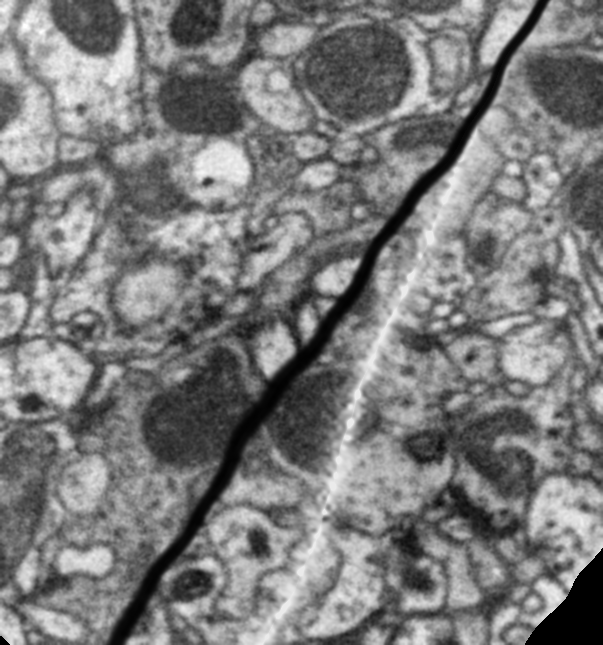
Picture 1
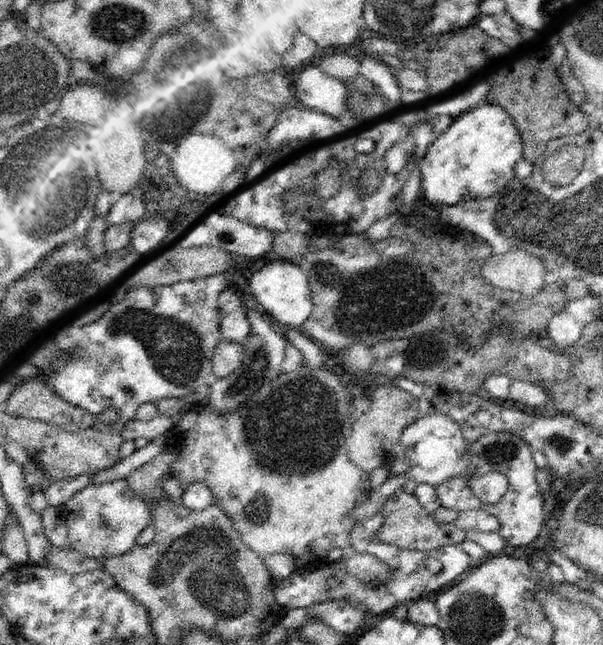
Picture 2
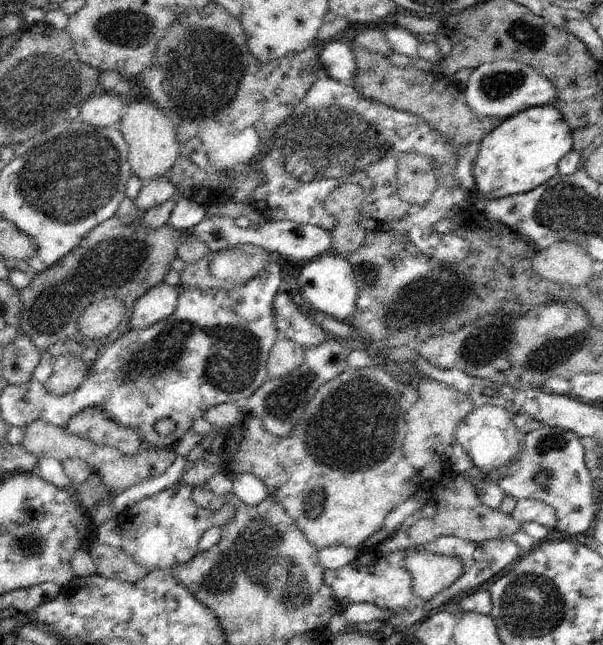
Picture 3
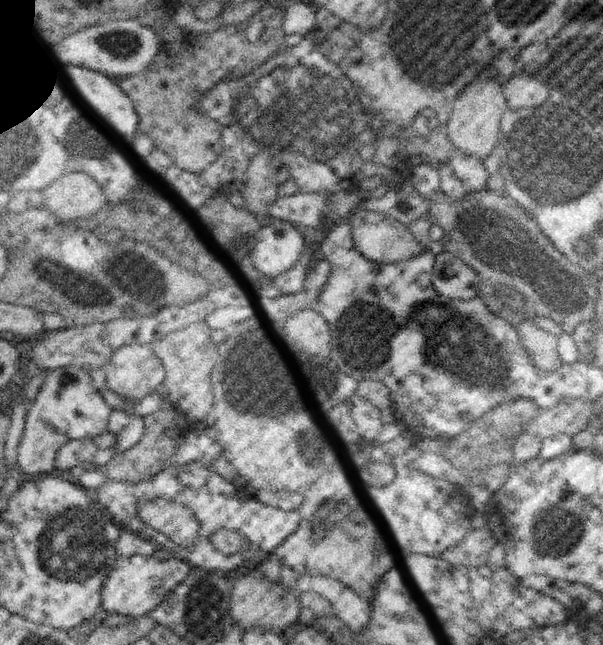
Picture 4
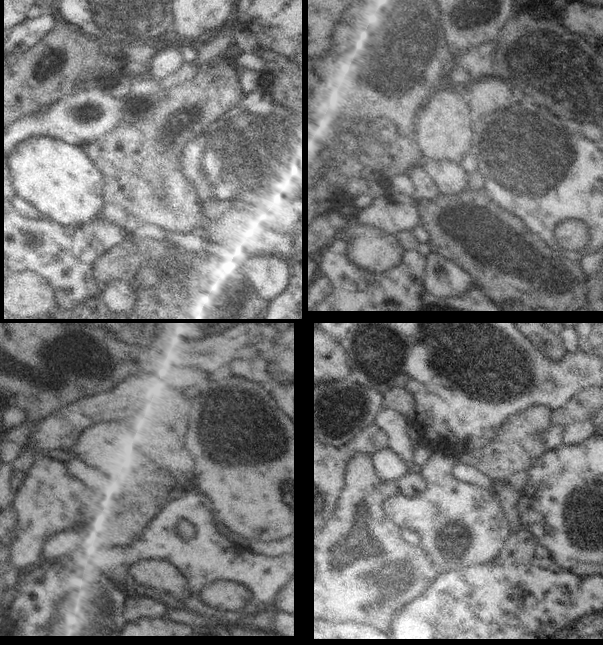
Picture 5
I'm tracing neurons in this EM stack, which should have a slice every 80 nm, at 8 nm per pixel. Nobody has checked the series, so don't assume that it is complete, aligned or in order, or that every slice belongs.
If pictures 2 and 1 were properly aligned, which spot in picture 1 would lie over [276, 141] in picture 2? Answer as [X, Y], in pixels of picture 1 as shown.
[155, 195]

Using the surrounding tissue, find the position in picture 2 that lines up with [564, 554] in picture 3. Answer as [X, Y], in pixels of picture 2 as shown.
[510, 566]

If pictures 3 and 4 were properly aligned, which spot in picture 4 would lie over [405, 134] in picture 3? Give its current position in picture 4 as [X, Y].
[212, 98]

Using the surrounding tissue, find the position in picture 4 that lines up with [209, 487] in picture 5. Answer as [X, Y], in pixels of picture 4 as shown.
[224, 432]

